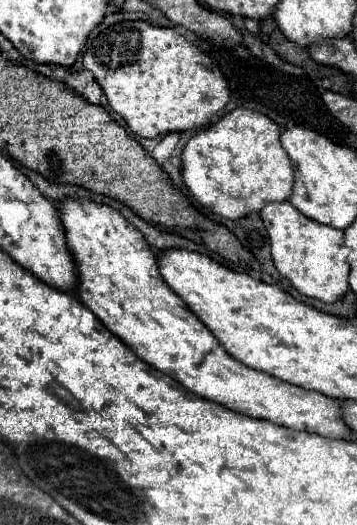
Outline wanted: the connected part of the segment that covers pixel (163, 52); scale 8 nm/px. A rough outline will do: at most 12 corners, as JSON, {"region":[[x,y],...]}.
{"region":[[119,21],[83,67],[139,137],[205,125],[221,69],[171,27]]}

